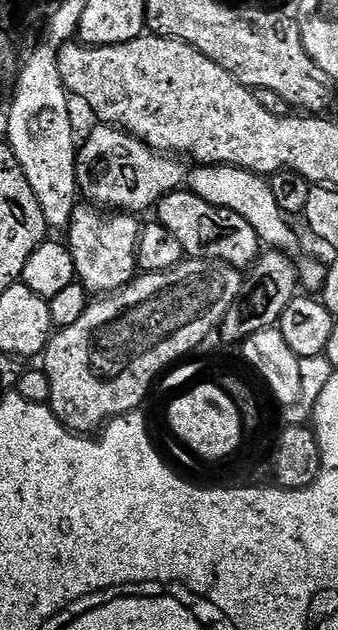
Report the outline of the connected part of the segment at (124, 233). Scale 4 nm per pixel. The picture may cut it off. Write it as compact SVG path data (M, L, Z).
M77 204L66 230L66 244L74 259L79 284L83 285L89 295L116 293L137 276L141 228L139 216L119 211L105 215L91 204Z

